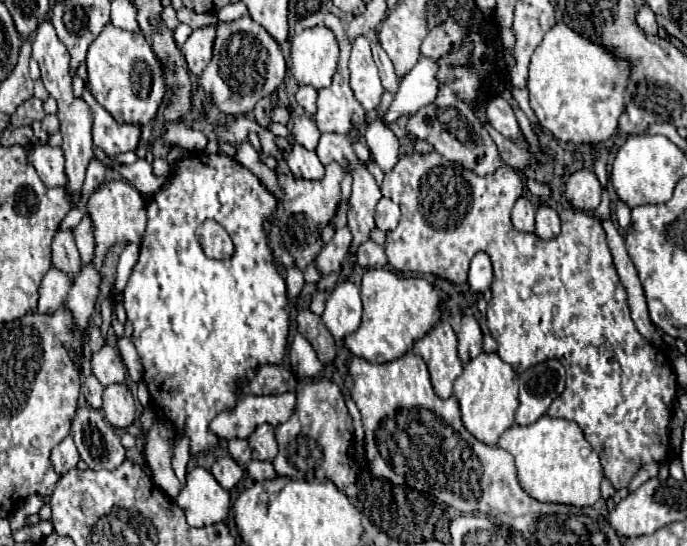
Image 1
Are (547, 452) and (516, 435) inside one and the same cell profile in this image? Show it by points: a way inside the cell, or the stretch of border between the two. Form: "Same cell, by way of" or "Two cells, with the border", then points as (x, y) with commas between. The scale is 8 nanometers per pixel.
Same cell, by way of (533, 441)

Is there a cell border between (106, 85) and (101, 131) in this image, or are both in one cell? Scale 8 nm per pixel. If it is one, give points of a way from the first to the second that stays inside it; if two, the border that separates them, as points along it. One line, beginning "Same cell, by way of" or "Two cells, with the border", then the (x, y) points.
Two cells, with the border (88, 89), (96, 98), (96, 101), (118, 123), (141, 126)

